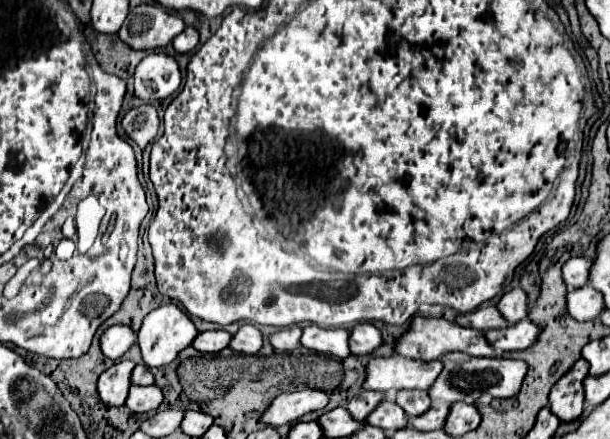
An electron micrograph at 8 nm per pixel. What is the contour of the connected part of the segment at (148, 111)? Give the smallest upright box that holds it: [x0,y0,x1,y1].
[123,103,159,149]

